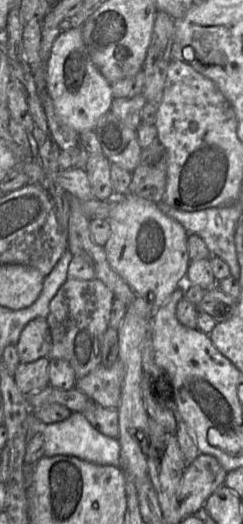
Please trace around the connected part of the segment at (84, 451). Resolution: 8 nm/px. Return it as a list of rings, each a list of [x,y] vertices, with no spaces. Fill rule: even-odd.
[[[72,412],[60,422],[39,424],[39,433],[44,437],[44,456],[74,456],[98,464],[121,467],[120,445],[116,438],[108,437],[95,429],[82,413]]]

